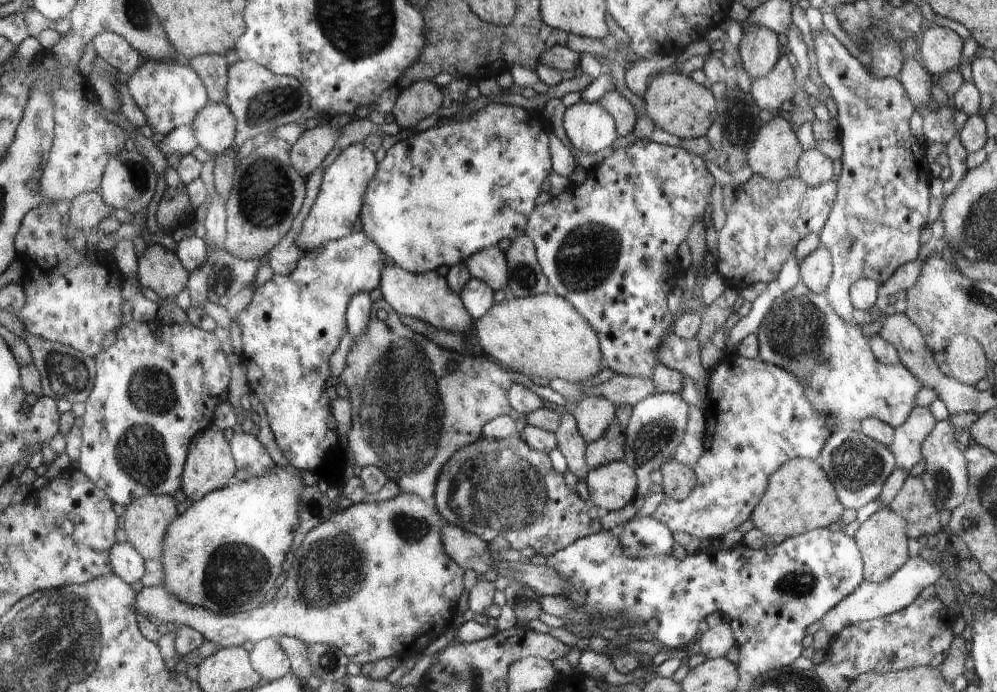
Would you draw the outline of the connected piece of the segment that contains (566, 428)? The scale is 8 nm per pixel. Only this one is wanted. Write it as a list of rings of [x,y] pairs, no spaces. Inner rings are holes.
[[[561,409],[559,426],[554,430],[558,439],[557,449],[564,455],[568,470],[578,481],[590,475],[590,466],[586,462],[587,441],[578,429],[578,421],[568,410]]]

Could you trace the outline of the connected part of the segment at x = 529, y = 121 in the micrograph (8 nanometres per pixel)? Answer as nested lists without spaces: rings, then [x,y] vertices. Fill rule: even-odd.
[[[491,103],[475,112],[474,116],[470,116],[470,118],[458,120],[453,116],[443,119],[436,127],[421,133],[415,132],[406,140],[397,142],[386,151],[385,158],[378,164],[376,176],[372,178],[372,182],[364,194],[364,206],[362,206],[362,214],[360,214],[363,231],[383,249],[390,263],[400,265],[400,268],[415,274],[426,274],[437,271],[442,266],[452,267],[465,263],[467,259],[471,259],[473,255],[483,251],[484,248],[497,246],[505,239],[509,239],[511,242],[519,239],[520,236],[526,234],[526,222],[530,222],[528,216],[533,215],[532,210],[536,206],[536,198],[540,194],[542,182],[550,174],[551,144],[548,144],[548,130],[544,128],[545,123],[542,122],[542,118],[538,118],[538,115],[528,116],[528,112],[524,110],[524,104],[506,106],[506,104]]]

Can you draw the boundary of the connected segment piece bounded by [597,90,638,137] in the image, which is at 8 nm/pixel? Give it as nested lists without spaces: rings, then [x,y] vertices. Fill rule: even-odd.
[[[616,90],[606,92],[598,105],[611,114],[618,128],[618,136],[627,136],[634,132],[634,126],[638,123],[637,113],[632,104]]]

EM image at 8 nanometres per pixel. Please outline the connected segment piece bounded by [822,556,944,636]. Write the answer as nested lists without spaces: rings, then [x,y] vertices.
[[[912,556],[908,563],[905,563],[884,583],[872,583],[864,580],[863,585],[857,591],[841,603],[836,604],[836,607],[827,613],[822,620],[823,628],[834,636],[849,625],[868,622],[876,618],[883,619],[884,616],[903,611],[904,608],[915,603],[928,586],[934,585],[936,580],[943,575],[943,571],[944,566],[939,561],[928,564],[922,557]]]

